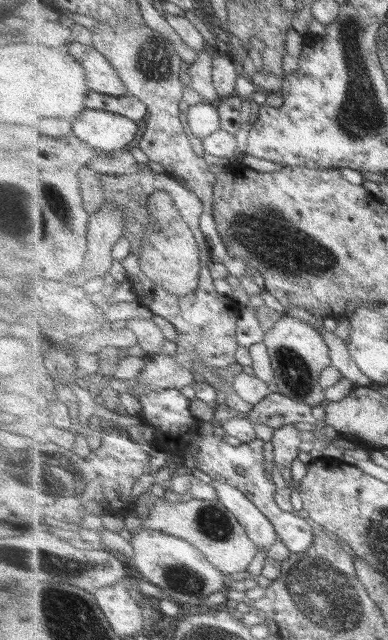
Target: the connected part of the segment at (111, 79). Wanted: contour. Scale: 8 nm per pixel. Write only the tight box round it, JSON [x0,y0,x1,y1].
[69,42,128,96]

